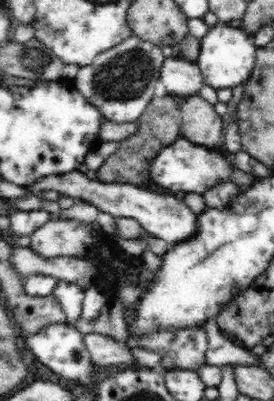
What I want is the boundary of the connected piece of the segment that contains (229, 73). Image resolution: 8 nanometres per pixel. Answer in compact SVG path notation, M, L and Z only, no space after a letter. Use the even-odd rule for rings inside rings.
M220 22L209 28L207 36L200 40L200 55L195 62L207 85L216 91L224 88L232 90L239 85L243 86L249 80L255 66L257 50L253 36L247 35L241 28L233 28Z

